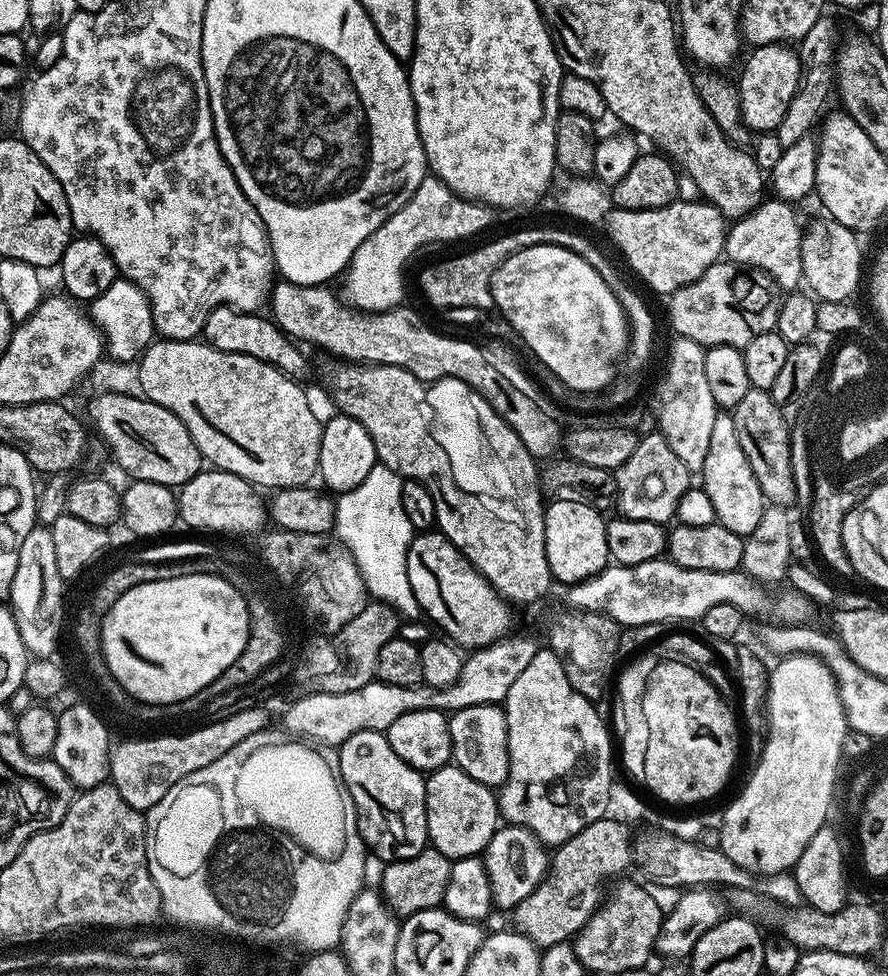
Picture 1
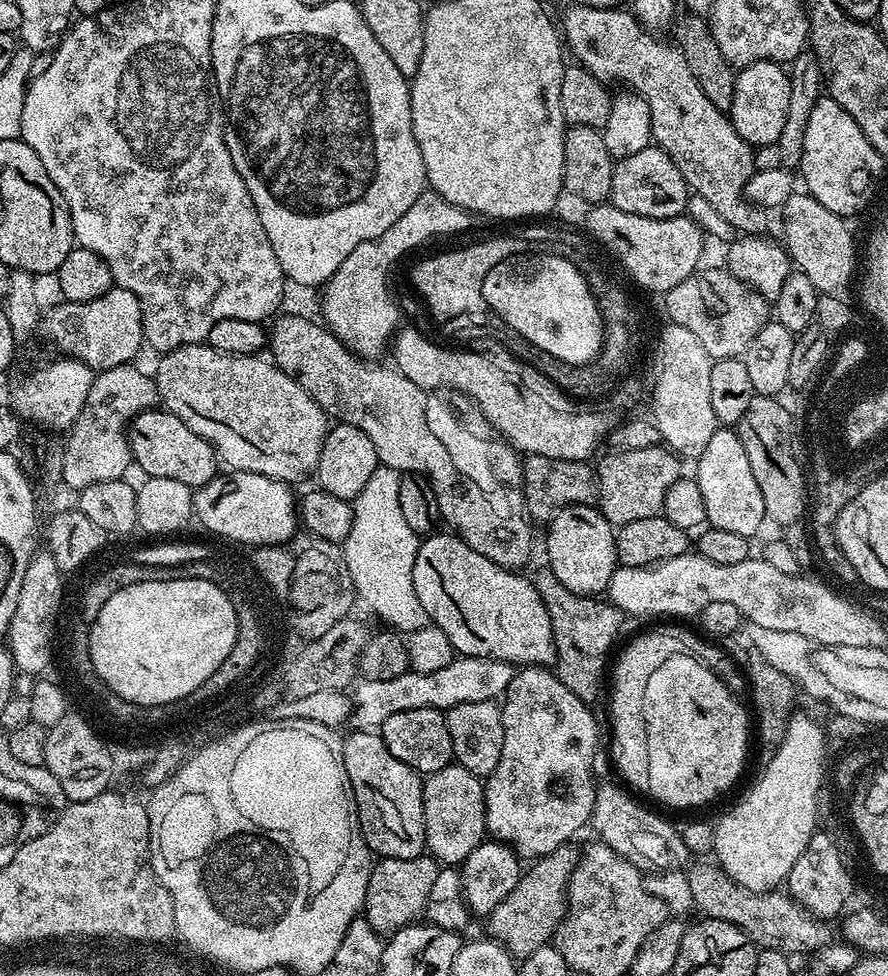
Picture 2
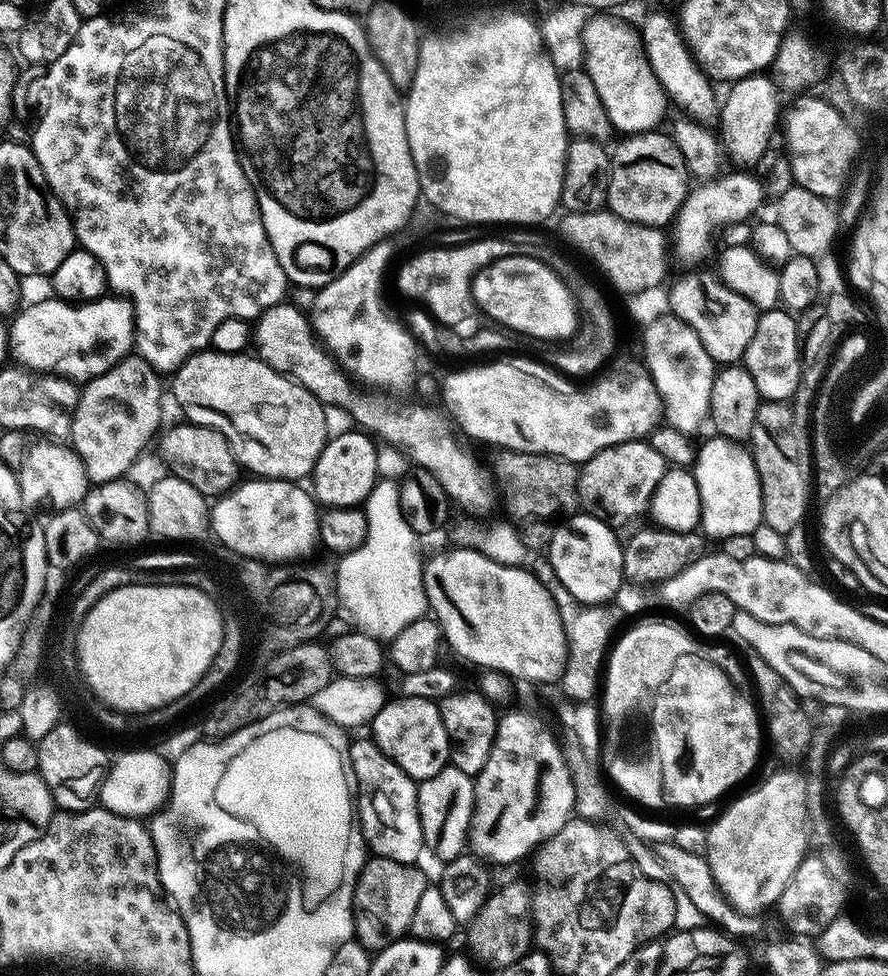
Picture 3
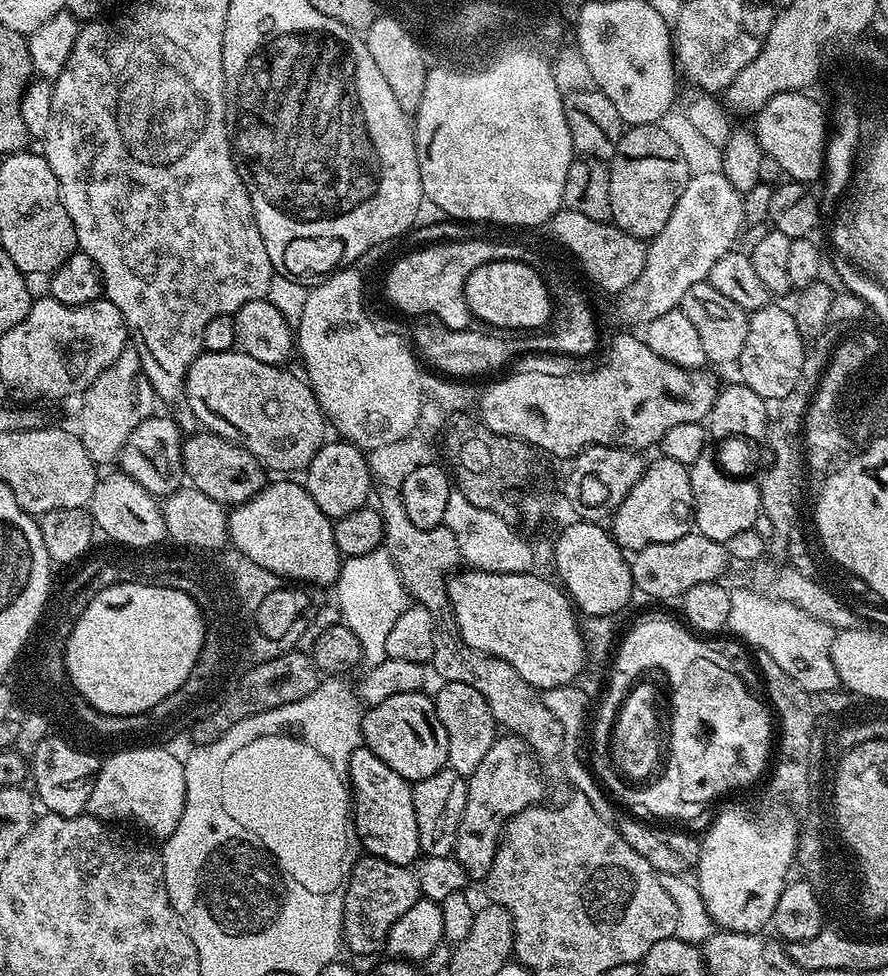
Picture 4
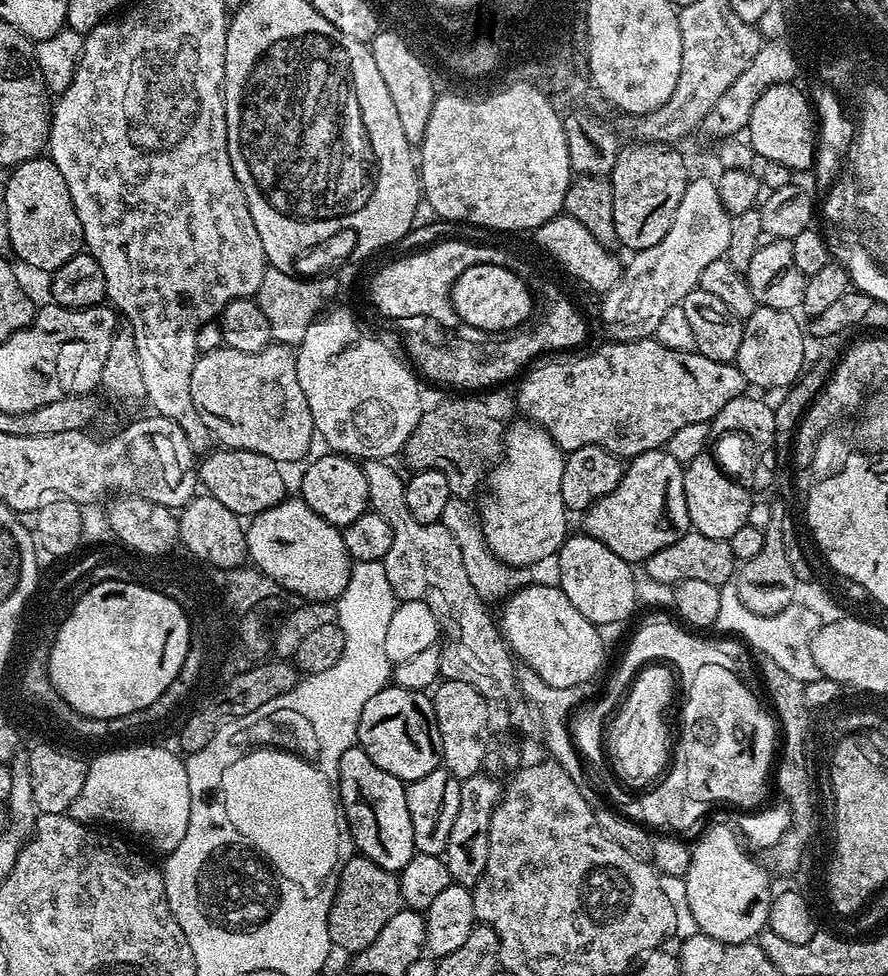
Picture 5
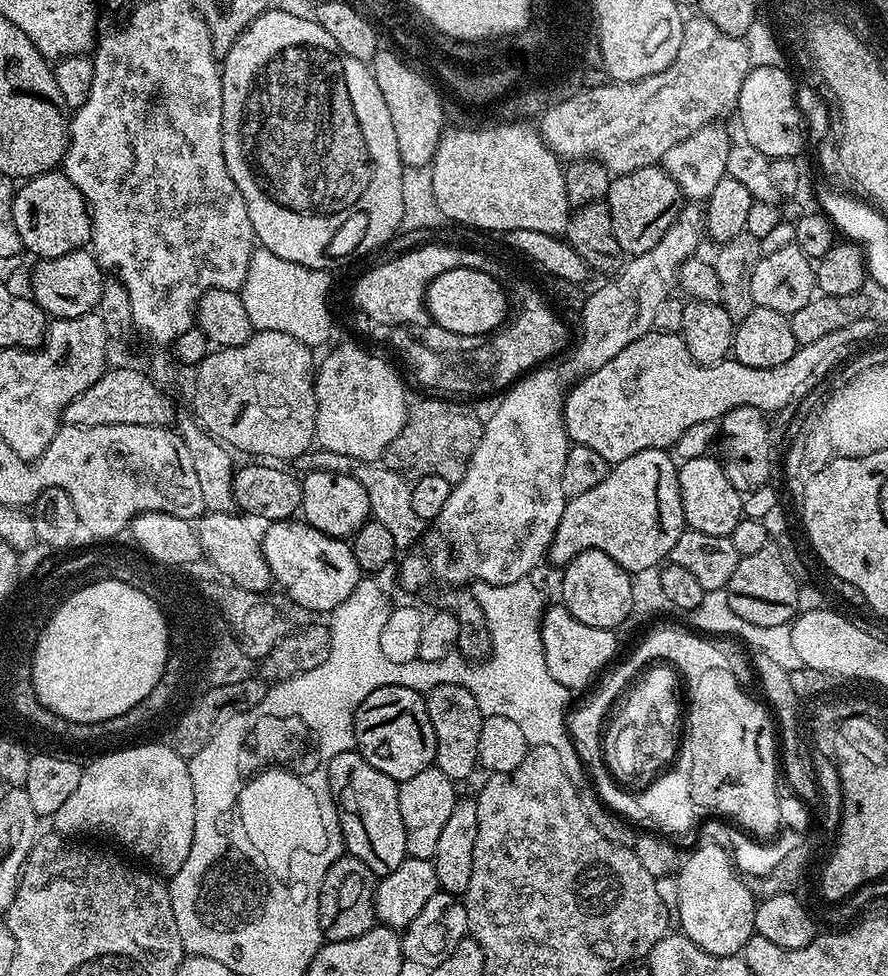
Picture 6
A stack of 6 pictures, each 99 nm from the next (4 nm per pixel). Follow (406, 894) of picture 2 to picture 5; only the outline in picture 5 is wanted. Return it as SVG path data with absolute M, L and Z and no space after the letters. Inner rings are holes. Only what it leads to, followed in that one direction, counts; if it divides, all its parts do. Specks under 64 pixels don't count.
M352 854L341 863L340 877L336 880L336 893L328 915L328 929L333 949L355 954L366 950L382 931L382 926L402 911L400 877L397 873L378 866L370 858Z

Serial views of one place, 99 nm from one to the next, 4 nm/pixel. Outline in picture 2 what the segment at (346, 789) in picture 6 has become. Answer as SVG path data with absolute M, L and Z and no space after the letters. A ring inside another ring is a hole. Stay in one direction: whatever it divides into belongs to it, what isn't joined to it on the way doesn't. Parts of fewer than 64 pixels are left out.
M352 730L344 740L342 759L360 816L360 829L377 857L414 858L425 851L424 785L421 773L398 762L376 730Z

